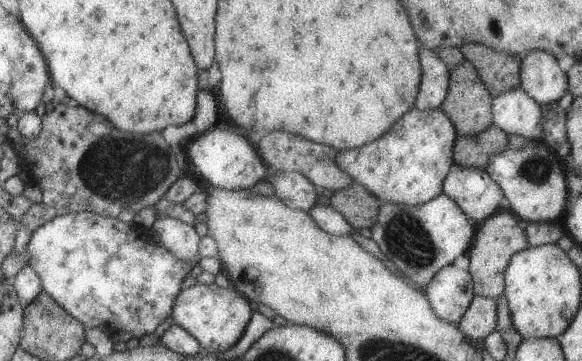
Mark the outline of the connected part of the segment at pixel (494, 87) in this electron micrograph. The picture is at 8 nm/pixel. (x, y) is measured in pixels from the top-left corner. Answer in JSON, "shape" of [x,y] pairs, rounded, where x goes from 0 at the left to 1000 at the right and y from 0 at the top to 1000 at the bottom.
{"shape":[[[797,122],[790,141],[794,141],[801,169],[811,175],[820,191],[821,208],[833,230],[847,274],[868,252],[895,241],[895,163],[892,158],[854,144],[825,122]]]}

